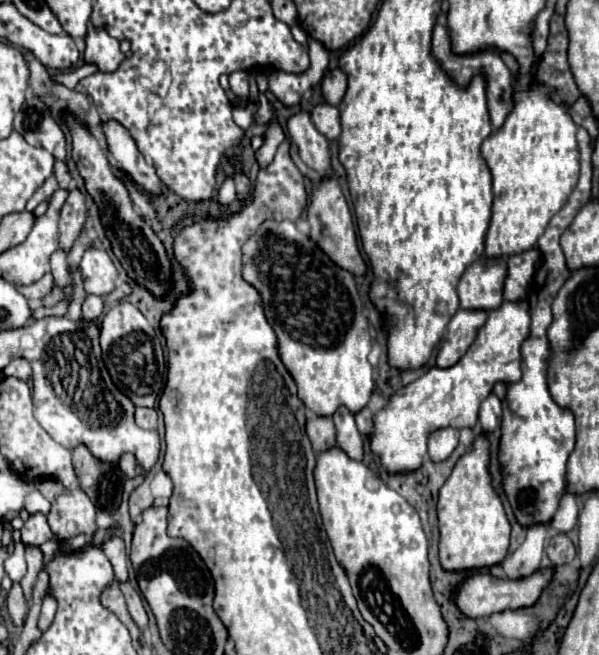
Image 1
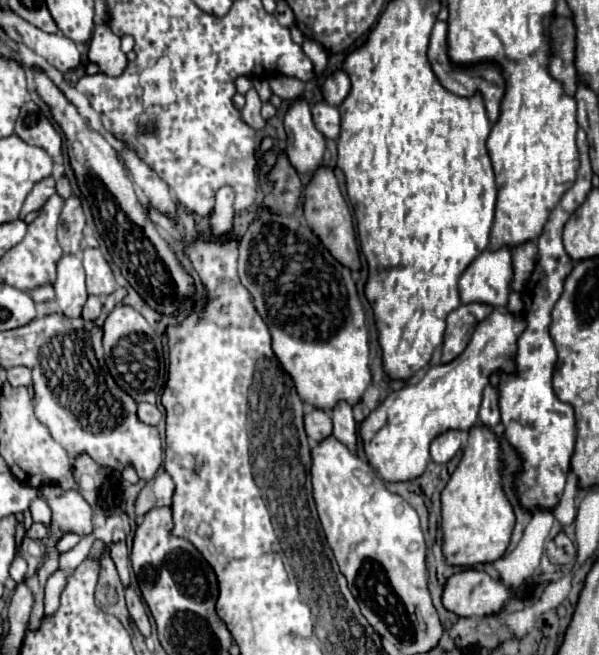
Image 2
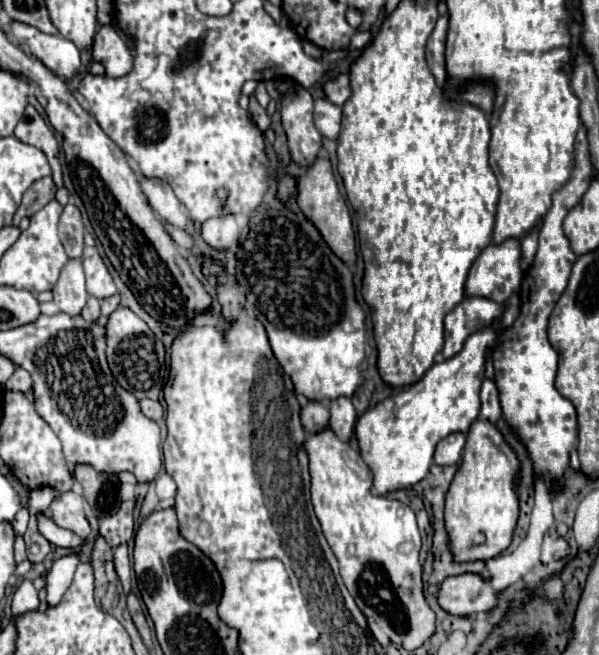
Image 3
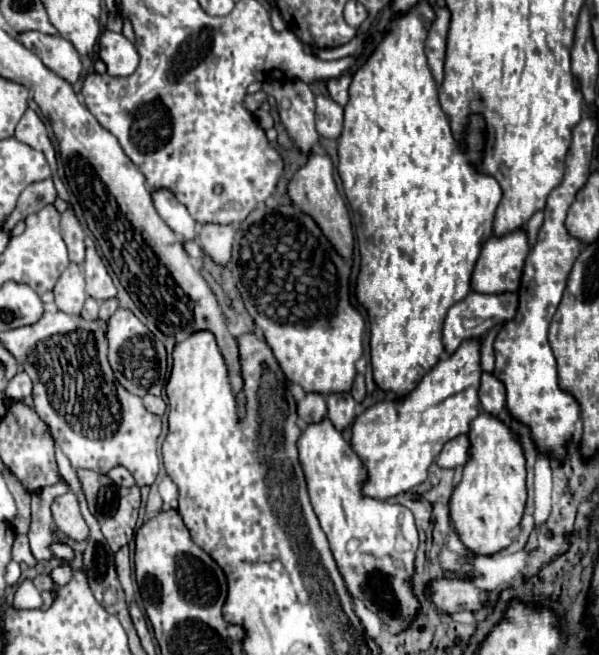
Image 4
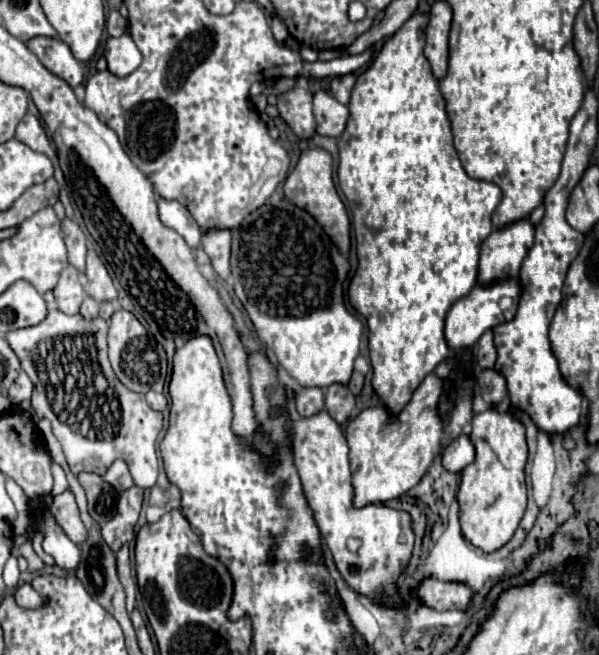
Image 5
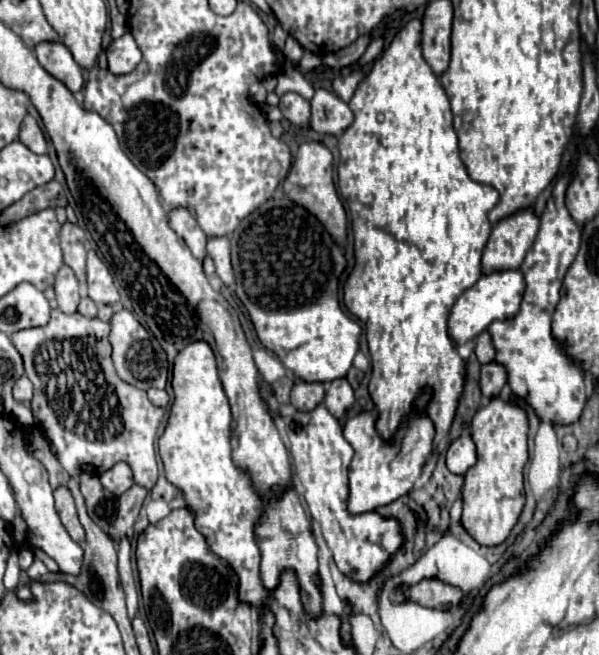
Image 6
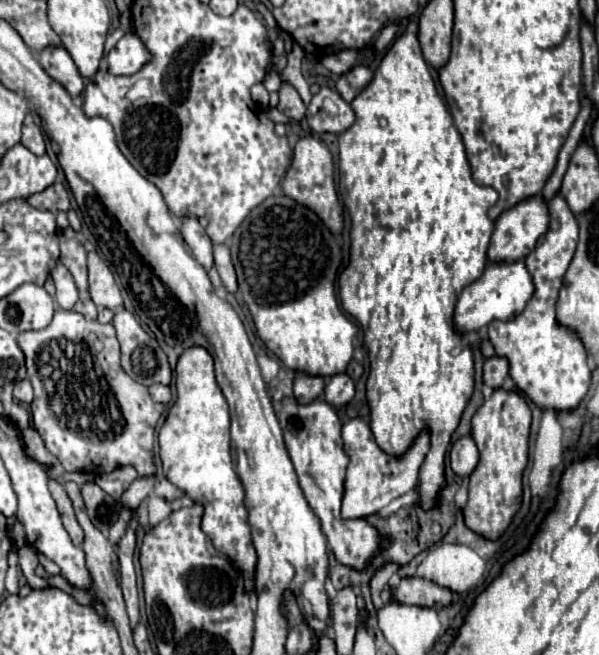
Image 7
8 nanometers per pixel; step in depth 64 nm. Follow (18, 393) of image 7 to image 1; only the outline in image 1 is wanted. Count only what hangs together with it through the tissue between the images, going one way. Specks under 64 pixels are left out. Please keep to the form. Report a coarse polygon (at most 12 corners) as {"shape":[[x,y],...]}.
{"shape":[[12,358],[6,376],[28,380],[32,370],[26,358]]}

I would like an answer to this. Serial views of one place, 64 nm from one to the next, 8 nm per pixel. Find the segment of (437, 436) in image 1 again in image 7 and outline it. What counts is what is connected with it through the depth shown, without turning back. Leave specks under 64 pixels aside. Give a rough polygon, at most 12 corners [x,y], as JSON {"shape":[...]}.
{"shape":[[472,436],[458,438],[450,448],[450,468],[470,476],[478,464]]}

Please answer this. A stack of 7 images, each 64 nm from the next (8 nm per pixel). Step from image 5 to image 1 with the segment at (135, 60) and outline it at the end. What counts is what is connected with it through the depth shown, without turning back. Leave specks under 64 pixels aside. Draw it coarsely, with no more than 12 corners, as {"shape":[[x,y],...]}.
{"shape":[[88,26],[84,62],[114,72],[124,60],[120,42]]}

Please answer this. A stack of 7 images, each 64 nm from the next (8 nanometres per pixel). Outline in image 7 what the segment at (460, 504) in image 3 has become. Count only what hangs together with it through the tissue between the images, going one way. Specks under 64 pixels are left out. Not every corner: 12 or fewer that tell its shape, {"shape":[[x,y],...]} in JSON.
{"shape":[[494,390],[472,416],[466,526],[498,540],[522,506],[532,414]]}

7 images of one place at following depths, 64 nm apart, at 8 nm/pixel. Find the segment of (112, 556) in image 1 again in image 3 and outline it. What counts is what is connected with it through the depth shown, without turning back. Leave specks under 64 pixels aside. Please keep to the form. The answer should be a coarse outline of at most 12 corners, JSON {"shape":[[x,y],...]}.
{"shape":[[126,544],[114,548],[114,566],[130,592],[130,558]]}

